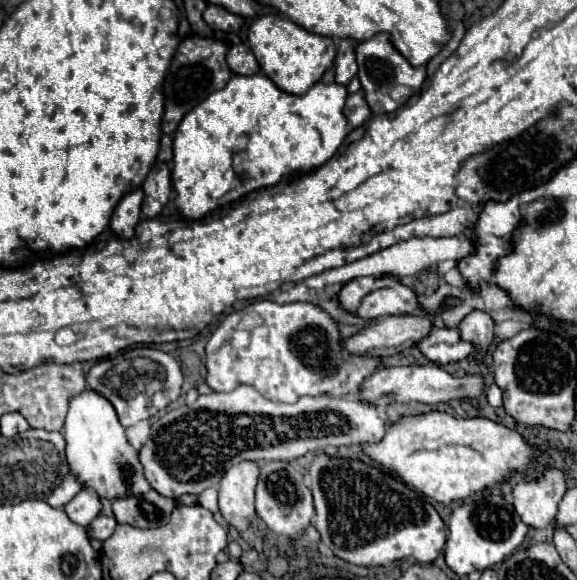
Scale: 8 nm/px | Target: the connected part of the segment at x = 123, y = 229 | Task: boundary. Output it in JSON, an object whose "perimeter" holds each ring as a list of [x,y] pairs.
{"perimeter":[[[134,190],[128,192],[116,206],[114,216],[110,220],[110,228],[112,232],[122,238],[122,240],[130,240],[130,236],[134,236],[134,226],[140,220],[140,204],[142,204],[142,190]]]}

